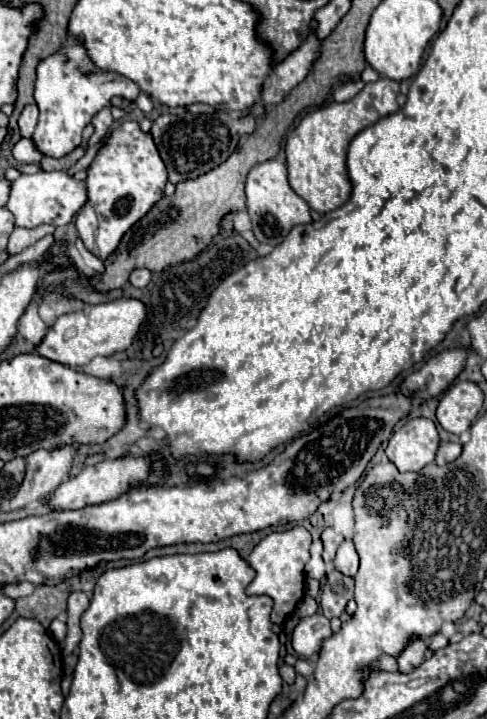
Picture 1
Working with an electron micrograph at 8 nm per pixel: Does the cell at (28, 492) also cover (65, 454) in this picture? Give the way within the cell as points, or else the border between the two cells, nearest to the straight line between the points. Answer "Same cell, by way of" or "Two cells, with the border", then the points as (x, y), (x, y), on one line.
Same cell, by way of (36, 486)

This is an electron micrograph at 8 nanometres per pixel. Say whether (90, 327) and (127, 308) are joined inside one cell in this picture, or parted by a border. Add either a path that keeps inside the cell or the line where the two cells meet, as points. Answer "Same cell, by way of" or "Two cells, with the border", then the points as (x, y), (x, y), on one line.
Same cell, by way of (105, 318)

